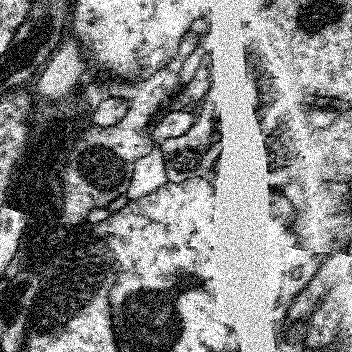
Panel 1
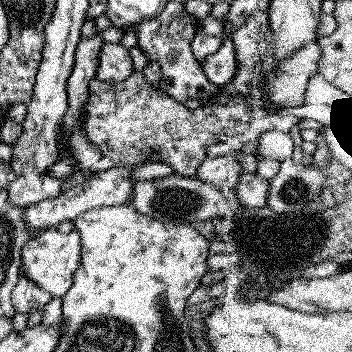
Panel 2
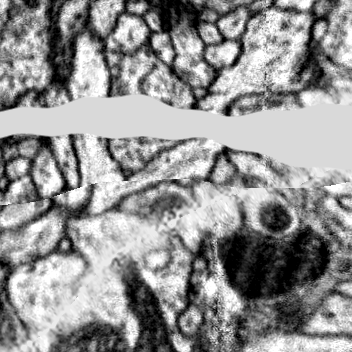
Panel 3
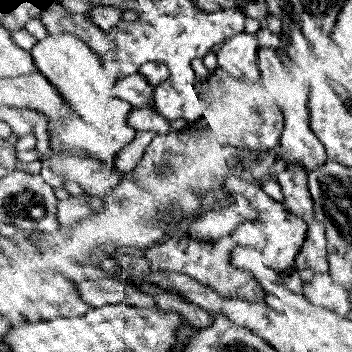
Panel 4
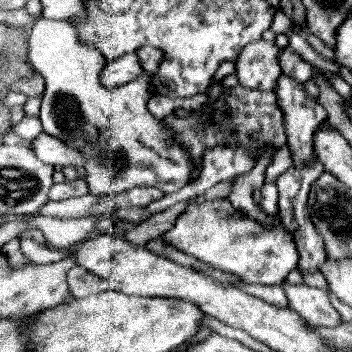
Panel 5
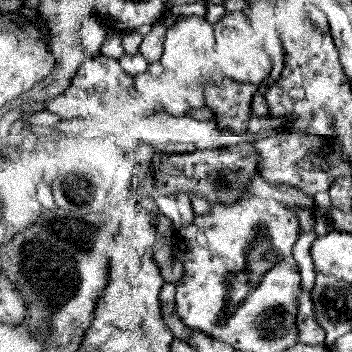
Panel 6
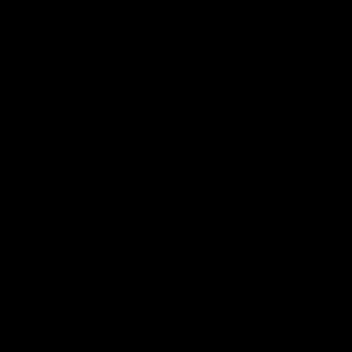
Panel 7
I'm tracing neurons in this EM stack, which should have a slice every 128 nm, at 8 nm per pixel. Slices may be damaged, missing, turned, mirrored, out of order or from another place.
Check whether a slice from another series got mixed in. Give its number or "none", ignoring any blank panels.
1

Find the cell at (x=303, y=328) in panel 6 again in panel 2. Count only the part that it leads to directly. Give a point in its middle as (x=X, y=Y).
(x=26, y=298)

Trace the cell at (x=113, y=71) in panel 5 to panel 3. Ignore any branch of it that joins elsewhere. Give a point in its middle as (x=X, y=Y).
(x=220, y=56)

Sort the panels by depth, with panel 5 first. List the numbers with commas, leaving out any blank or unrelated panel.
5, 4, 2, 3, 6

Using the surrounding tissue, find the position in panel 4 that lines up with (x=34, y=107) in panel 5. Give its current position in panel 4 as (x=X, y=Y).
(x=32, y=126)

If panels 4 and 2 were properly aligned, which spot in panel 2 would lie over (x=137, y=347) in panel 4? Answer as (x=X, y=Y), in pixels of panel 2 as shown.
(x=213, y=340)

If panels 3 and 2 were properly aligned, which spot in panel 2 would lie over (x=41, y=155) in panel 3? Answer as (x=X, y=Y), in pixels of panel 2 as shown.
(x=32, y=144)

